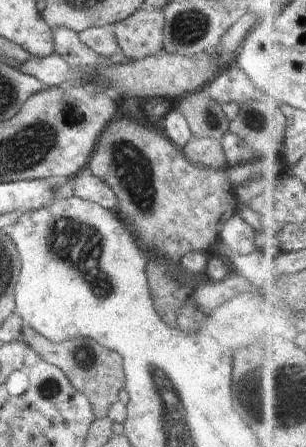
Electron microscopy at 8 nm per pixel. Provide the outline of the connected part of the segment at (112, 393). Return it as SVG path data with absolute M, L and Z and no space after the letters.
M28 324L22 325L24 342L31 346L47 363L57 365L69 378L71 385L82 393L92 405L96 419L108 417L108 411L116 401L119 401L119 391L125 387L123 358L112 349L102 346L91 338L73 338L61 343L39 335Z

